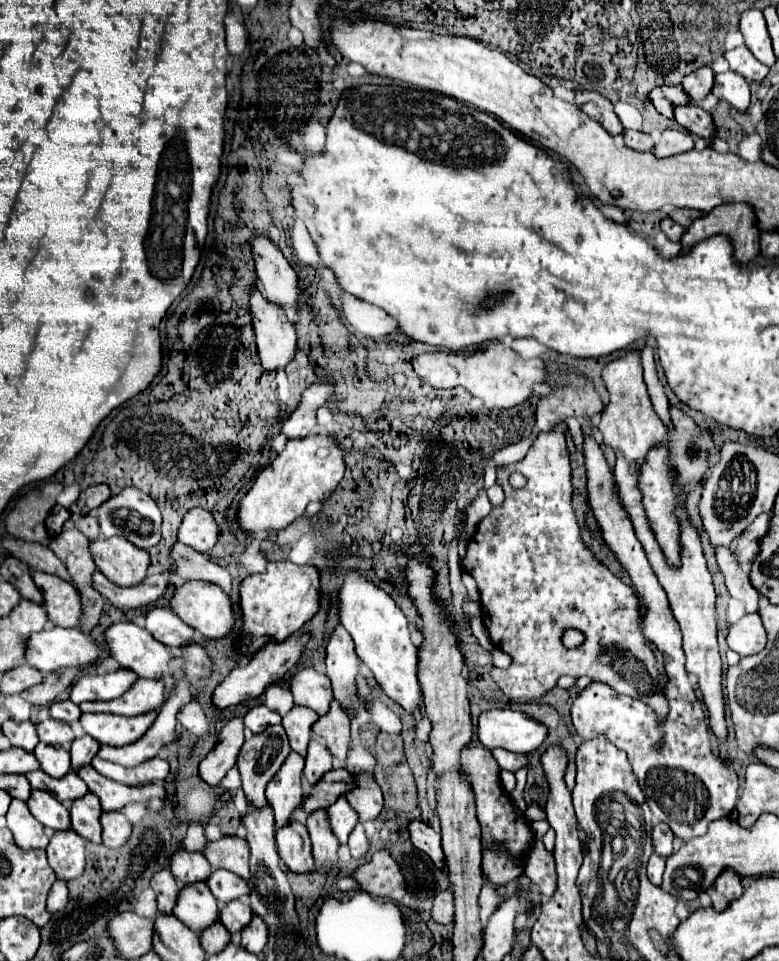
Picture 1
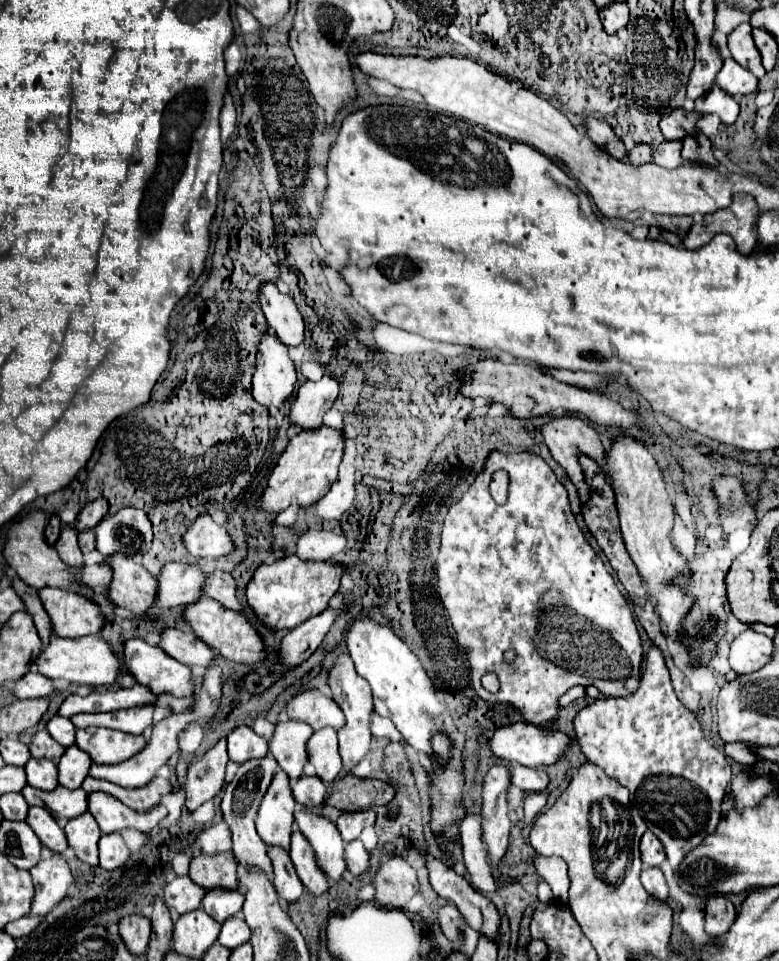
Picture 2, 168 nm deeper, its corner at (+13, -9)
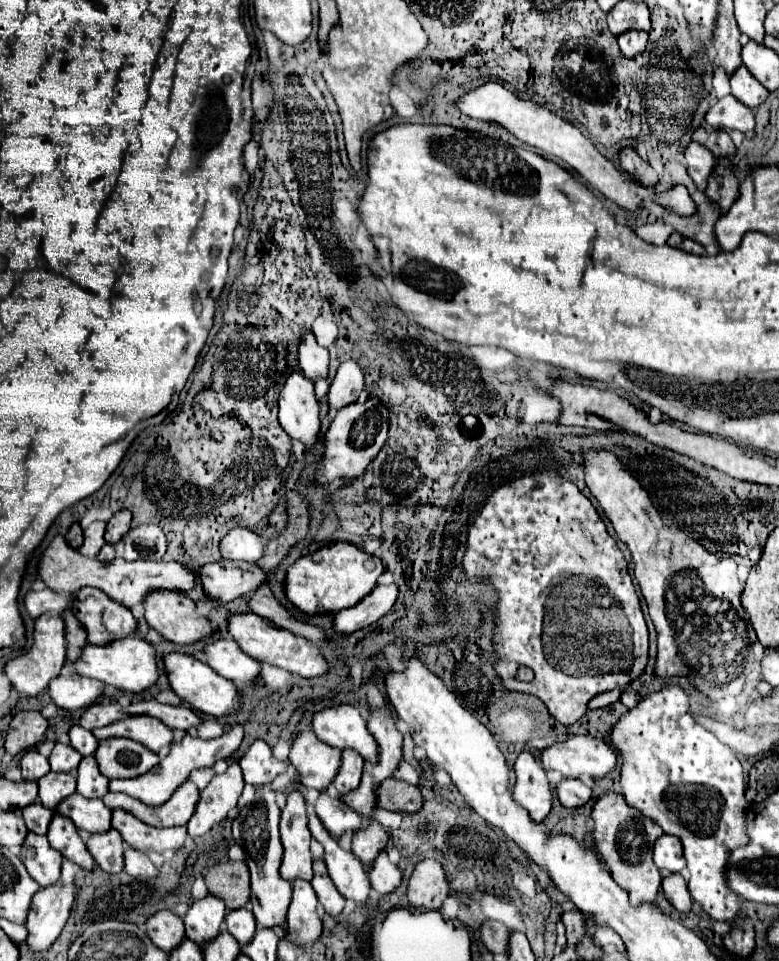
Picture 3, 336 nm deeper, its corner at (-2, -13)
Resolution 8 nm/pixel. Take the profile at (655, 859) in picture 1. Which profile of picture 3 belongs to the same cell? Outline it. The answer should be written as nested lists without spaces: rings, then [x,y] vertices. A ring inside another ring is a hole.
[[[671,873],[663,879],[663,893],[665,899],[681,913],[689,913],[691,911],[691,895],[687,891],[687,881],[679,875],[679,873]]]

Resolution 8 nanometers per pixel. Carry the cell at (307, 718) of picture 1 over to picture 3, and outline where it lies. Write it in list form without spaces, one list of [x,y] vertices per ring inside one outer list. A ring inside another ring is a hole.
[[[303,731],[293,741],[289,763],[299,771],[303,787],[325,791],[341,767],[341,751],[319,741],[311,731]]]

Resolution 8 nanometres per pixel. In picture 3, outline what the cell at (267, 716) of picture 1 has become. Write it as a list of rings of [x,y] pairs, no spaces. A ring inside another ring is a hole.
[[[255,741],[249,751],[239,761],[243,769],[245,783],[251,785],[267,785],[273,783],[273,779],[281,773],[285,773],[287,763],[277,761],[271,753],[271,747],[265,741]]]

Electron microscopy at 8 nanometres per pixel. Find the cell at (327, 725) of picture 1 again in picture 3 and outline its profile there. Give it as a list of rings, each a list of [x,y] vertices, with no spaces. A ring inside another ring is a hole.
[[[345,749],[341,769],[333,781],[339,795],[347,795],[349,791],[355,791],[355,787],[359,787],[361,775],[363,775],[363,757],[359,757],[355,751]]]

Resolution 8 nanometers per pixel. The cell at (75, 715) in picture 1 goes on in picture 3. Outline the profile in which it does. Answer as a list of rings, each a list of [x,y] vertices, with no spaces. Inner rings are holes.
[[[73,725],[71,731],[69,731],[69,737],[71,737],[71,745],[81,753],[81,755],[93,755],[97,751],[97,745],[99,741],[93,737],[91,731],[79,727],[79,725]]]

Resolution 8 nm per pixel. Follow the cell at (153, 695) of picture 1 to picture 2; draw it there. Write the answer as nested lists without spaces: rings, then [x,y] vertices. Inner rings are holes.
[[[138,707],[138,709],[124,709],[114,713],[80,713],[70,719],[78,729],[80,727],[108,727],[118,729],[124,733],[140,735],[148,725],[152,725],[152,707]]]

